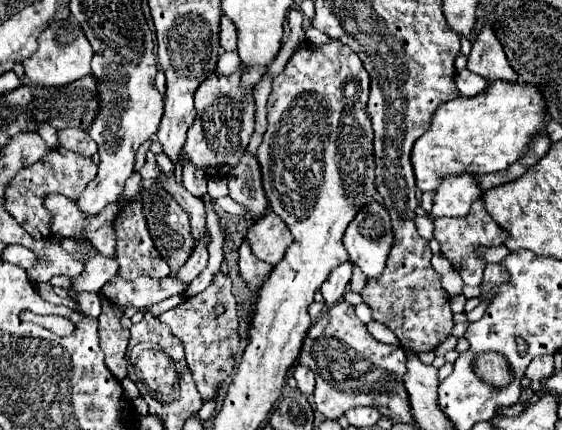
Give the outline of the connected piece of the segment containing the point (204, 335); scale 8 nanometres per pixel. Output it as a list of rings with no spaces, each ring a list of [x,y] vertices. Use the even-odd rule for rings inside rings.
[[[218,272],[214,276],[212,286],[208,286],[204,292],[186,298],[182,304],[178,304],[172,310],[166,310],[160,320],[164,324],[170,326],[172,334],[180,338],[180,342],[184,344],[184,352],[186,352],[186,364],[192,372],[192,378],[196,382],[196,388],[202,396],[202,402],[210,400],[216,396],[218,388],[222,386],[222,382],[232,374],[234,370],[234,354],[238,350],[240,344],[240,336],[238,336],[238,310],[236,310],[236,300],[232,296],[232,284],[230,278],[222,272]],[[214,304],[224,304],[226,312],[222,316],[214,316]]]

